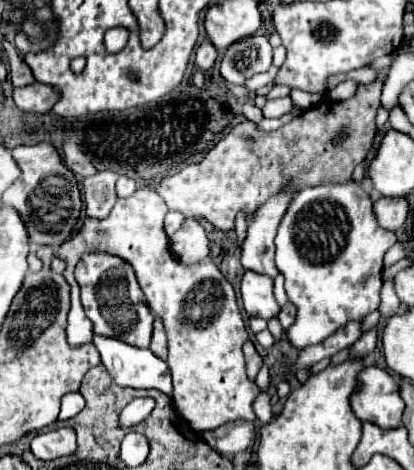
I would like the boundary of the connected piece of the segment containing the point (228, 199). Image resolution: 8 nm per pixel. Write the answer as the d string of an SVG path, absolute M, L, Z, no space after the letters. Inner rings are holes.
M381 79L369 85L359 85L355 97L313 105L291 123L271 133L257 129L251 121L243 121L225 135L203 161L163 179L157 193L169 209L181 211L185 217L201 217L215 229L227 233L235 229L235 217L239 211L251 219L259 205L269 197L275 197L275 193L287 183L295 185L295 193L299 193L303 187L349 181L353 169L367 157L373 145L381 87ZM343 125L347 125L347 141L343 141L343 145L331 145L331 137L335 137Z

